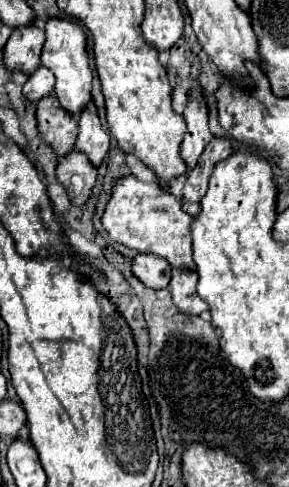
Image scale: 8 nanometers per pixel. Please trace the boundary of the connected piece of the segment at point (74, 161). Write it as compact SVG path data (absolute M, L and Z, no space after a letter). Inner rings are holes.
M76 150L58 160L56 180L68 190L68 198L74 206L88 204L96 176L96 168L90 164L90 160Z

